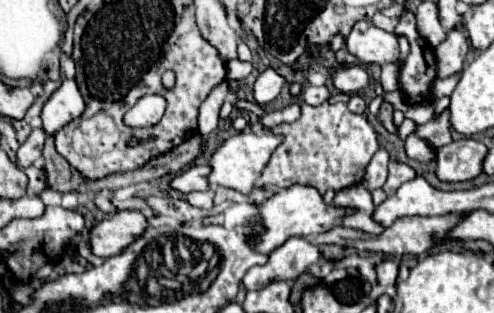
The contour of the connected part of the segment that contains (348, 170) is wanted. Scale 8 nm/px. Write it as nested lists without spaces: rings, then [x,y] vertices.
[[[301,102],[301,116],[291,124],[279,124],[271,132],[283,136],[283,144],[273,152],[271,160],[261,172],[265,186],[289,188],[293,184],[313,186],[319,194],[327,190],[343,190],[359,184],[365,176],[367,164],[381,148],[381,136],[365,116],[351,112],[343,102],[309,106]]]

